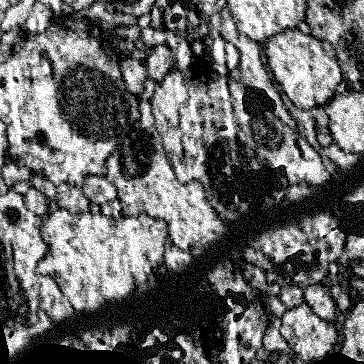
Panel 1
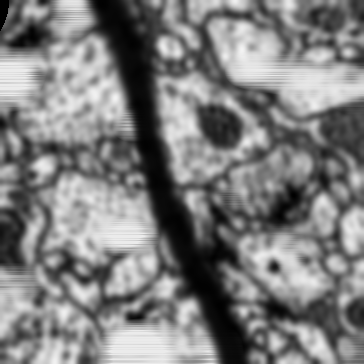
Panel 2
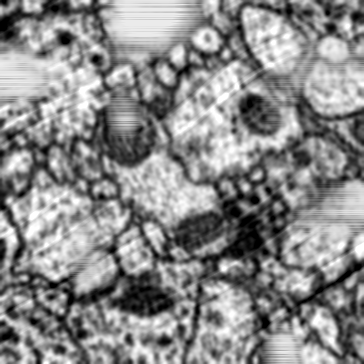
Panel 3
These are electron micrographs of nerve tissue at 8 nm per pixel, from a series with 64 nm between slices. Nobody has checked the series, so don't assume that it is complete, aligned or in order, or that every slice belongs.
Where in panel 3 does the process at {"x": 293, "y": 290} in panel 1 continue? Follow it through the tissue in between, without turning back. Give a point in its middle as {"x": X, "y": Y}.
{"x": 299, "y": 331}

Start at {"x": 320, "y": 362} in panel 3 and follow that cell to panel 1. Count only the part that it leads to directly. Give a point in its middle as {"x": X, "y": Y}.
{"x": 313, "y": 339}

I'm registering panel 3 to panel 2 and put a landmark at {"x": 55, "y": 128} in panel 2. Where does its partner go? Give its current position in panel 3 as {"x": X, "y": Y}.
{"x": 27, "y": 121}

